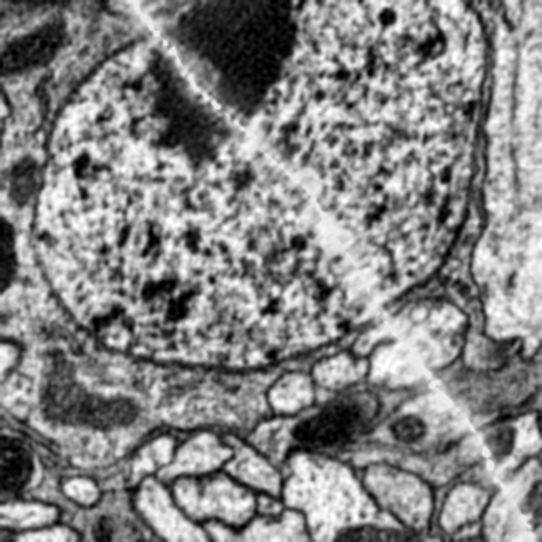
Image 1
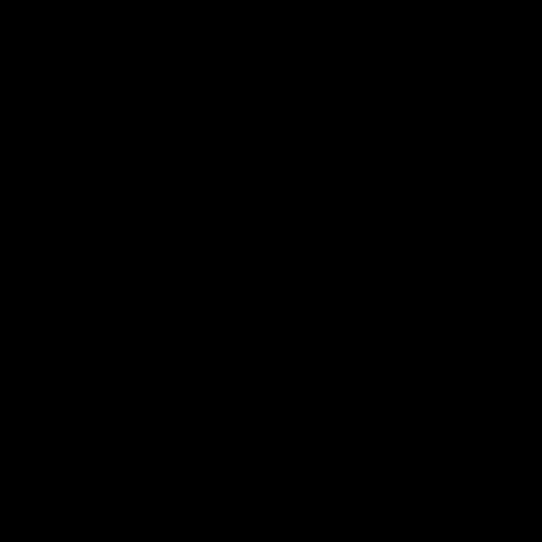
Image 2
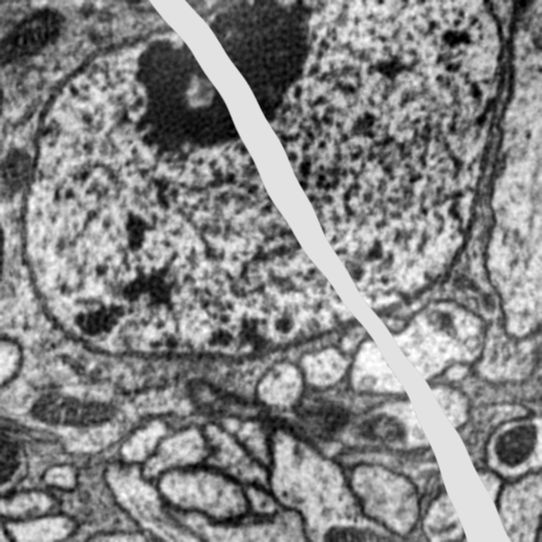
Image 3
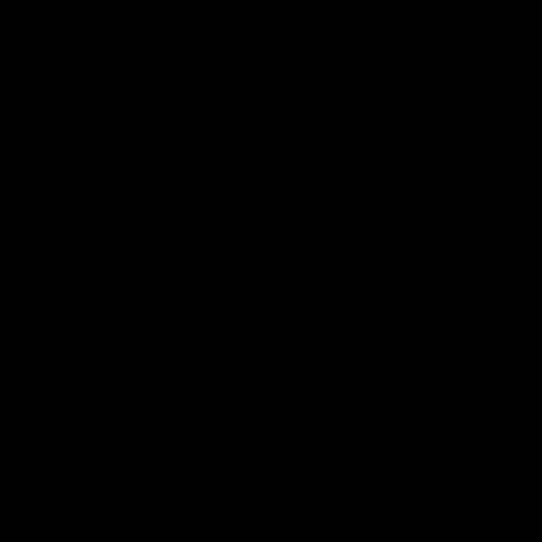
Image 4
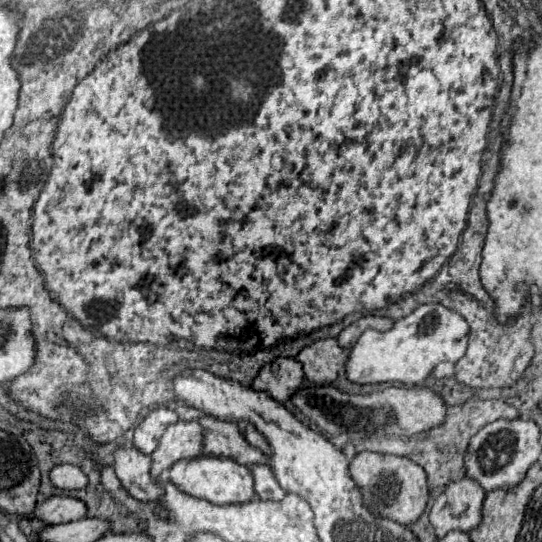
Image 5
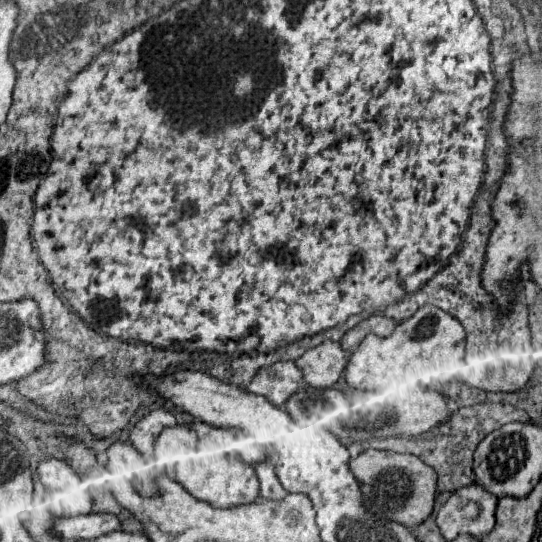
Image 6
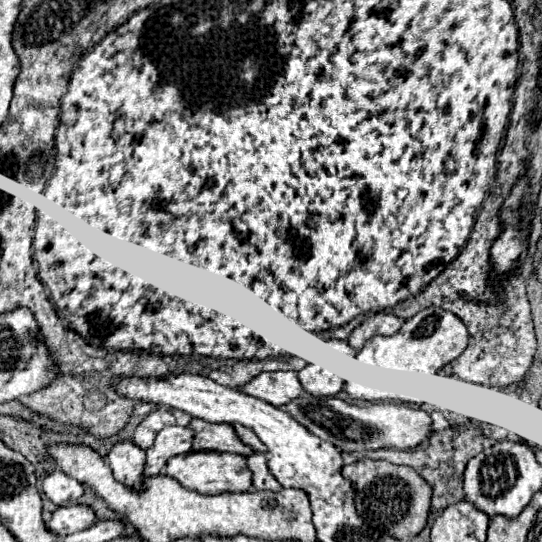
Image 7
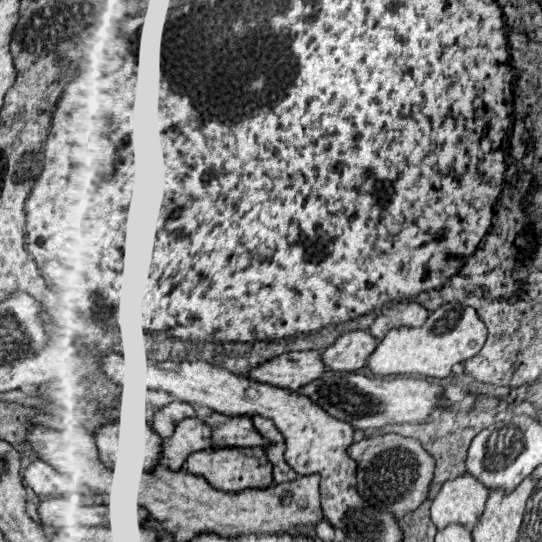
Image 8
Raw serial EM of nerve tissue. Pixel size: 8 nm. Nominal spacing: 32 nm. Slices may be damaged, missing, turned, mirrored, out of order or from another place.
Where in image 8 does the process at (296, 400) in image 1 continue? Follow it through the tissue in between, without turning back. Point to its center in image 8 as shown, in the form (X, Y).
(291, 372)

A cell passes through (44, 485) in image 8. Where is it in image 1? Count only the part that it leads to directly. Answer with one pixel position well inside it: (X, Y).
(82, 490)

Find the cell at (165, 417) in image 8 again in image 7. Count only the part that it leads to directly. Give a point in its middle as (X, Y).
(147, 429)

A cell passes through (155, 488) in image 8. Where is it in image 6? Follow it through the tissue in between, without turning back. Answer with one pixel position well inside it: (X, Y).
(174, 521)

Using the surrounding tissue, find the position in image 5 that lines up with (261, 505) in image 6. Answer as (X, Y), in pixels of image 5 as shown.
(258, 503)

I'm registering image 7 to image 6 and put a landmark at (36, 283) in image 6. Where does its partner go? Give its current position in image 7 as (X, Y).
(31, 300)

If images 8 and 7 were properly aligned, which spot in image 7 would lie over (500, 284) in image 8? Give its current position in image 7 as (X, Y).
(477, 288)

